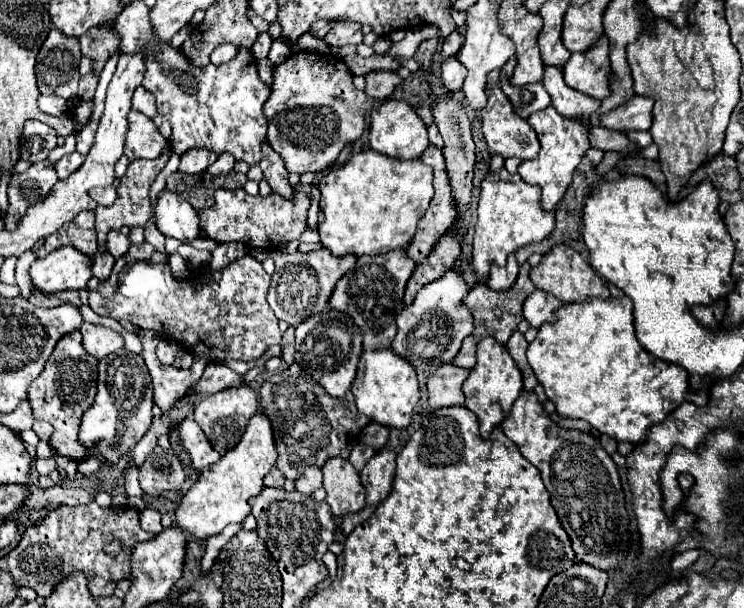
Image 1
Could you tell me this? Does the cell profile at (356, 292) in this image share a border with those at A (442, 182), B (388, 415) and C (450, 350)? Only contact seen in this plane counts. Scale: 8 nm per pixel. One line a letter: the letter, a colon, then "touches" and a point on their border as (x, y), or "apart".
A: touches (408, 256)
B: touches (377, 347)
C: touches (396, 326)

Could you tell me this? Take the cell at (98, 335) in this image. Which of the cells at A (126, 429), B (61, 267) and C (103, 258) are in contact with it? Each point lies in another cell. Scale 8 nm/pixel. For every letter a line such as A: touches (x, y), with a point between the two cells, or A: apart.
A: touches (111, 353)
B: apart
C: apart

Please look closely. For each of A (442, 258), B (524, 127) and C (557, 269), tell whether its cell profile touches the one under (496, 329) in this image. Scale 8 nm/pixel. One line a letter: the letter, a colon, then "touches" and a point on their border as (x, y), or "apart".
A: apart
B: apart
C: touches (530, 279)

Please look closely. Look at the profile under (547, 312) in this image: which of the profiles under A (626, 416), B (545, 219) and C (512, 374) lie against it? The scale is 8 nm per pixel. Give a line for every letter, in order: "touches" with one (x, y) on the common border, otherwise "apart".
A: touches (556, 317)
B: apart
C: apart

